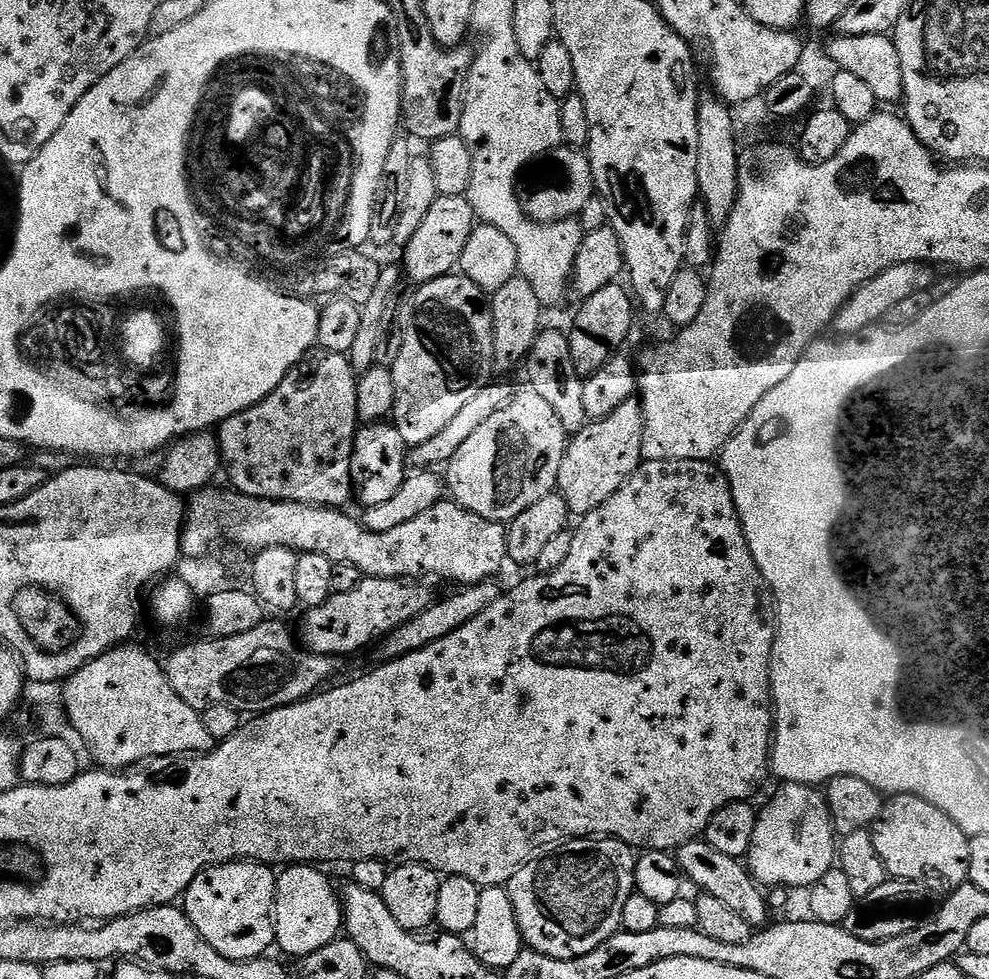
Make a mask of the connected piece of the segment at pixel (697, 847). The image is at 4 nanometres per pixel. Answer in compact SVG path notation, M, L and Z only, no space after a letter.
M703 838L691 840L689 844L681 846L678 850L678 859L681 873L686 877L687 883L689 880L690 883L697 884L703 895L718 898L718 902L723 902L729 910L734 910L734 914L738 914L738 918L745 920L753 930L763 929L769 923L769 901L761 885L752 879L747 867L741 861L730 858L730 854L714 850L714 846L710 846Z

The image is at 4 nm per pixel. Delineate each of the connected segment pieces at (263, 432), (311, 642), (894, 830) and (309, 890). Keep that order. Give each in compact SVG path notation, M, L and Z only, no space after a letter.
M319 346L305 354L296 365L286 374L286 378L282 378L282 382L278 382L278 386L266 398L262 398L262 402L258 402L254 406L250 406L246 410L242 410L238 414L234 414L230 418L226 418L218 426L218 439L220 441L220 458L222 461L223 471L228 472L231 487L235 491L253 496L254 498L266 498L267 500L285 500L286 502L302 502L303 504L313 504L319 508L339 508L345 507L344 503L349 499L353 499L352 479L350 478L350 458L354 450L354 438L356 430L361 423L358 414L358 390L356 389L356 381L358 377L352 363L349 362L347 355L342 352L328 352L325 348Z
M369 576L358 582L350 593L333 592L322 606L307 609L300 620L298 640L308 651L319 656L352 656L360 652L372 639L383 641L398 626L418 618L418 614L434 603L434 595L423 583L407 580L380 580Z
M893 796L880 812L880 819L870 829L878 858L893 880L941 880L955 890L968 883L970 870L969 837L942 814L938 806L917 796Z
M297 864L285 867L276 877L274 944L288 956L303 958L322 950L322 946L338 939L344 927L344 910L338 888L320 870L316 866Z

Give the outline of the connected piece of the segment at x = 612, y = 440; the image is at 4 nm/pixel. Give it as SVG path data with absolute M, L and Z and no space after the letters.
M633 398L618 406L610 418L585 424L581 432L569 439L562 466L558 466L556 487L573 517L583 518L602 506L606 498L614 498L614 494L618 494L618 490L636 473L644 460L643 437L644 411L639 399Z

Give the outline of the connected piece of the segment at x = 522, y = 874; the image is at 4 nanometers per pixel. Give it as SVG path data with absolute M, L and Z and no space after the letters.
M577 838L520 865L506 887L525 945L559 960L573 960L602 946L606 938L621 931L626 898L636 891L636 858L631 846L620 840Z

